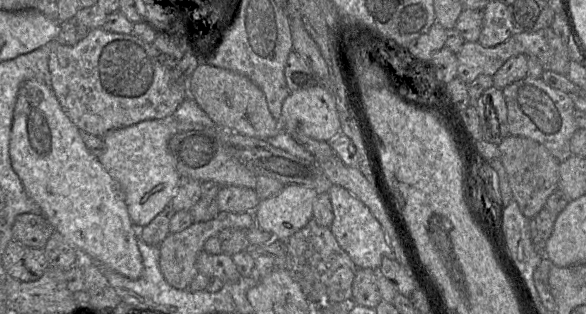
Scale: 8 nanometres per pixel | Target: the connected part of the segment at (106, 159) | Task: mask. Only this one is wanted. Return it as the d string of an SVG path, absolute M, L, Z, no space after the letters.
M144 120L135 125L106 133L98 160L119 186L129 217L136 228L148 225L171 200L181 182L176 161L168 143L173 134L170 122Z

